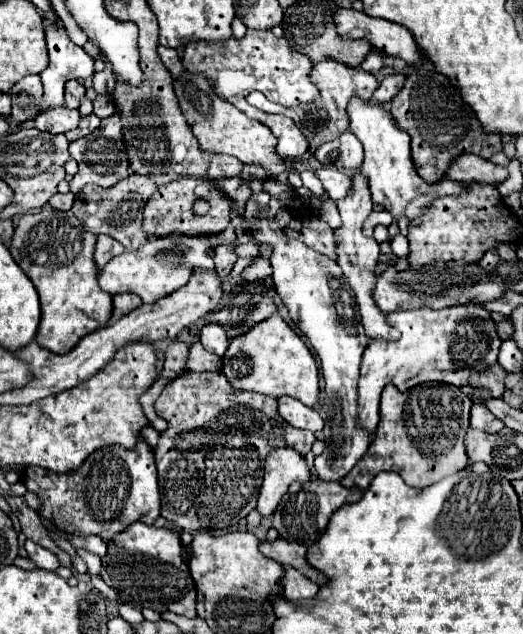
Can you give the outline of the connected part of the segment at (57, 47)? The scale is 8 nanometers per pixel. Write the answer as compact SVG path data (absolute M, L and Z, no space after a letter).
M58 19L56 23L44 21L46 27L46 43L50 53L50 65L40 73L44 95L42 95L42 107L38 113L64 105L64 83L68 79L88 79L94 75L94 61L92 57L82 49L76 47Z

